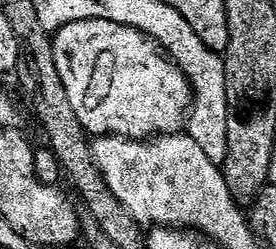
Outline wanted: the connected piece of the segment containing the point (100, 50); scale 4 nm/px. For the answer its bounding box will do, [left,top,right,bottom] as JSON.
[54,20,193,138]

